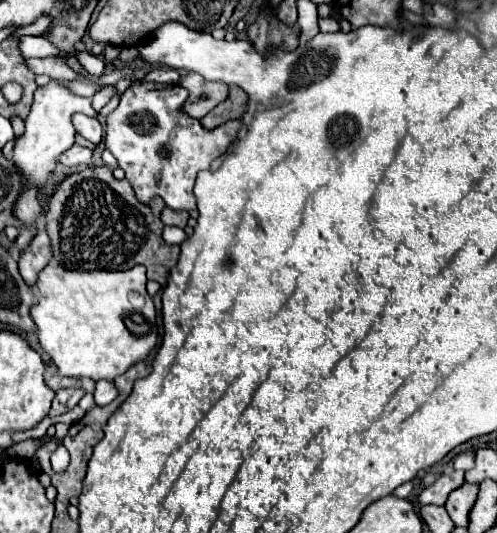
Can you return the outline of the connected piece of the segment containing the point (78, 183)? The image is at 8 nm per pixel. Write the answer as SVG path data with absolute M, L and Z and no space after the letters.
M89 167L79 173L73 173L57 185L53 199L49 201L47 233L49 233L51 245L53 245L55 261L67 269L79 269L79 271L93 271L93 269L125 271L135 265L145 265L147 279L157 281L159 285L165 285L169 269L177 265L179 245L171 247L161 237L163 223L159 219L159 213L163 211L163 207L165 207L165 203L161 197L153 197L147 205L139 203L129 181L115 179L109 167Z

